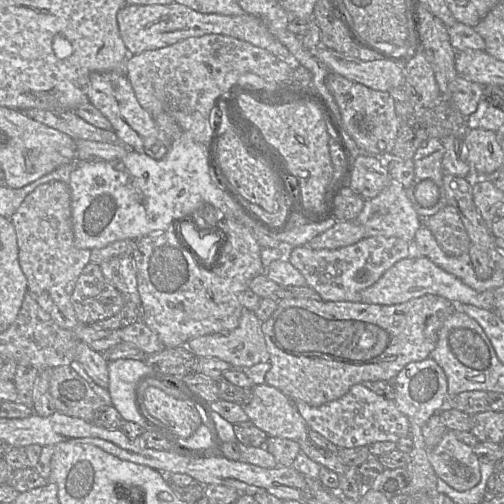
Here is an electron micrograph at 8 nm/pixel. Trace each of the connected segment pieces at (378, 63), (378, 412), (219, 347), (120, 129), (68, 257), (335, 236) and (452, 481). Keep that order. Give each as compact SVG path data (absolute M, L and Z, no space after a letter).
M324 45L309 50L331 72L373 90L390 92L393 88L404 84L402 65L392 61L383 58L362 61L357 56L347 56Z
M362 384L353 385L337 400L318 407L294 401L309 430L314 430L339 448L368 446L374 442L391 441L410 434L410 422L396 407L393 400L382 397Z
M246 308L242 311L239 325L230 333L195 337L189 340L186 346L197 358L216 357L230 363L234 368L242 370L269 360L262 322L253 311Z
M124 71L93 72L89 77L87 95L95 106L111 123L119 142L128 150L144 153L144 139L158 137L158 126L153 116L138 102L133 87Z
M51 181L36 187L13 214L11 222L16 231L19 263L27 277L29 292L61 328L74 329L79 320L72 304L72 294L80 274L90 263L91 250L80 249L75 245L69 183Z
M337 221L331 228L313 238L306 246L312 249L330 249L353 245L365 238L363 226L355 221Z
M446 430L441 441L435 447L427 449L427 457L436 476L442 481L444 481L446 484L448 484L451 488L462 492L473 488L479 483L480 481L479 460L475 455L475 453L473 452L472 447L459 441L456 437L455 432L460 431Z

